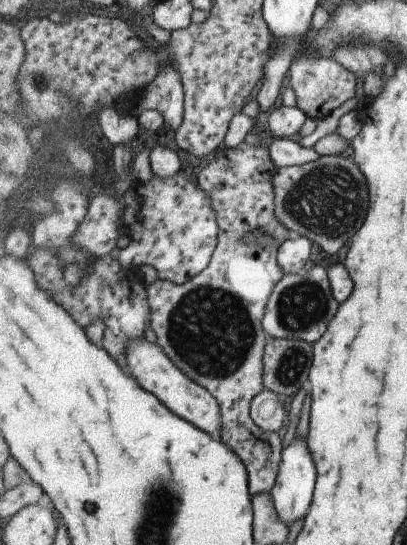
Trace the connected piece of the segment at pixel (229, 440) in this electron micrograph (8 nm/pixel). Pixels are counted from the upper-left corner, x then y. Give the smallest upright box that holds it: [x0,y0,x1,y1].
[148,140,294,496]

